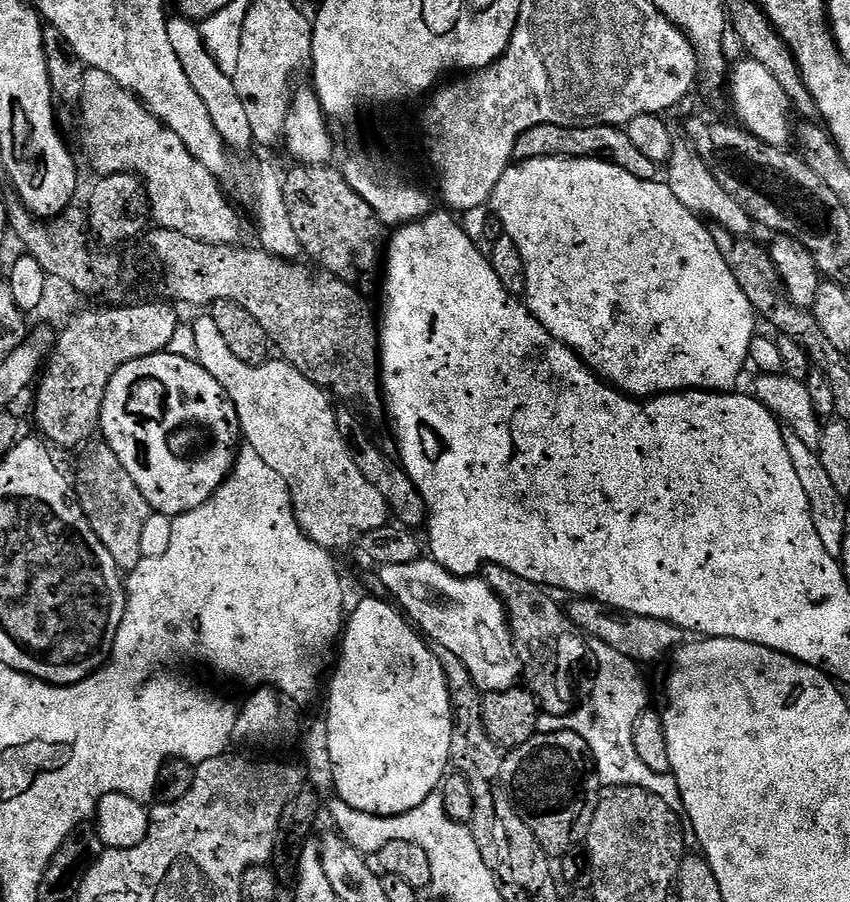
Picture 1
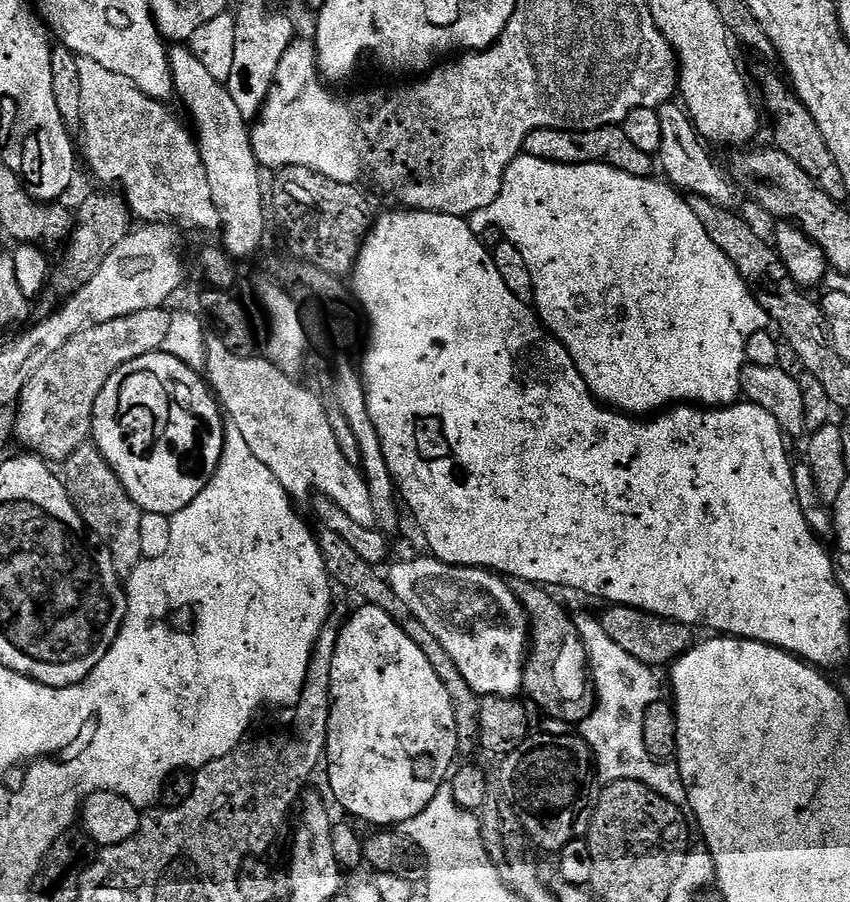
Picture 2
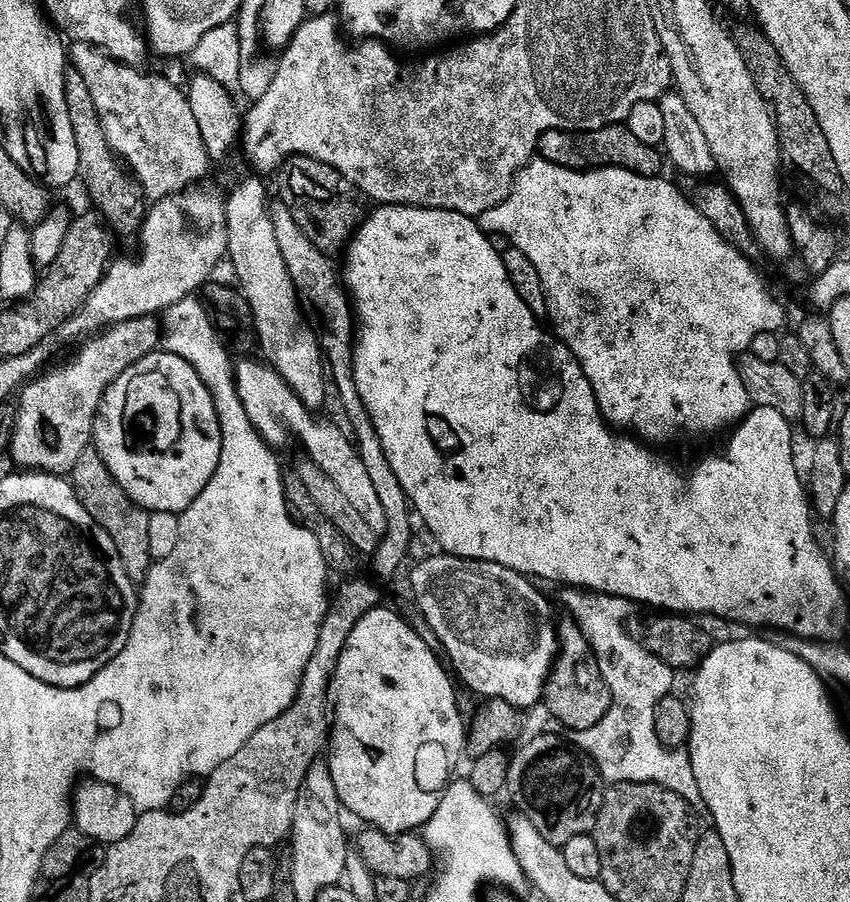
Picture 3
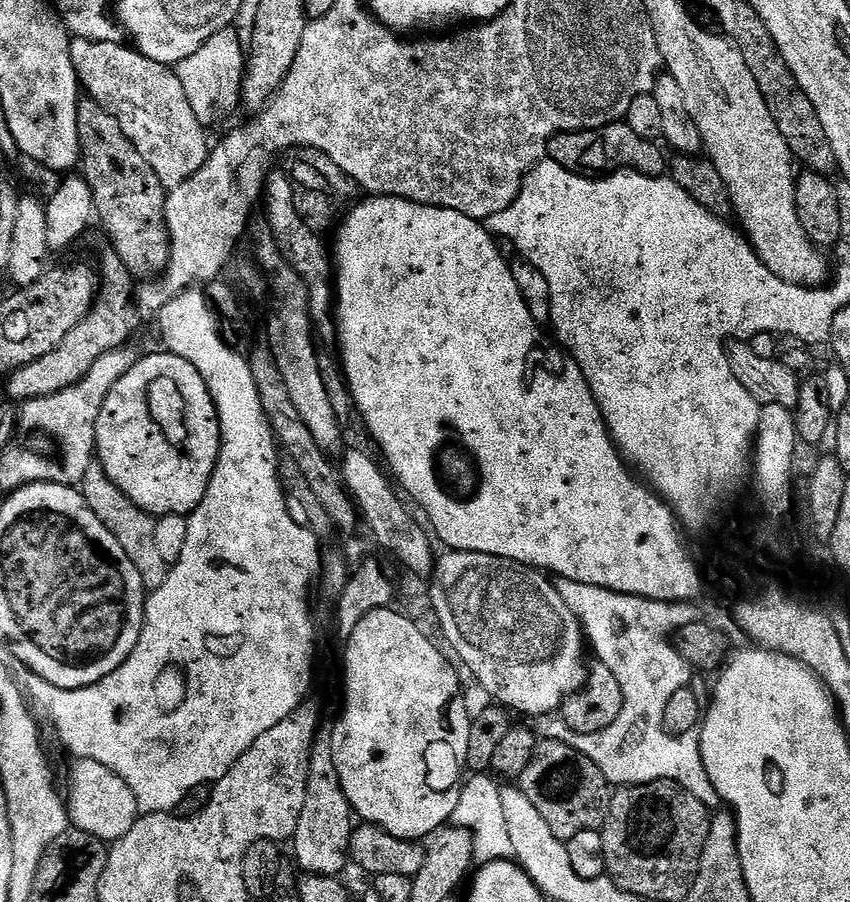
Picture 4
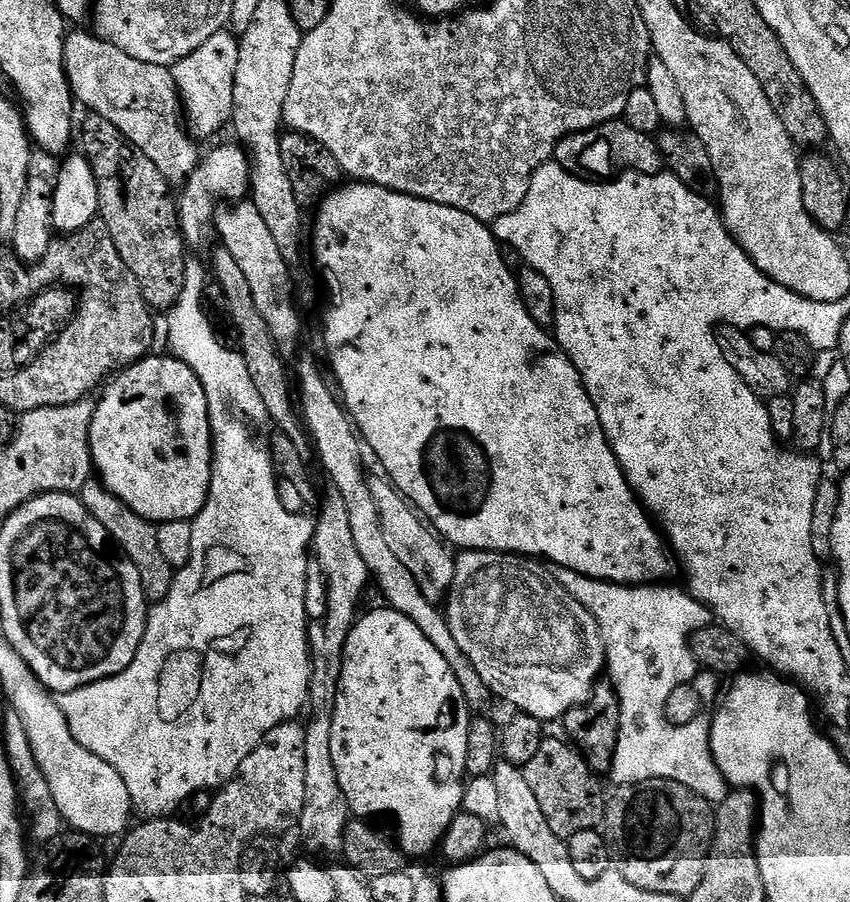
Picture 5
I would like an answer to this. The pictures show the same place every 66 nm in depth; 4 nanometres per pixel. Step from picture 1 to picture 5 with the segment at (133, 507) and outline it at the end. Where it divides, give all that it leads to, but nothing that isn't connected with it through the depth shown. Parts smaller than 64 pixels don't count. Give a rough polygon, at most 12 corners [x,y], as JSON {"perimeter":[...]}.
{"perimeter":[[96,478],[79,498],[134,562],[145,599],[170,592],[157,527]]}

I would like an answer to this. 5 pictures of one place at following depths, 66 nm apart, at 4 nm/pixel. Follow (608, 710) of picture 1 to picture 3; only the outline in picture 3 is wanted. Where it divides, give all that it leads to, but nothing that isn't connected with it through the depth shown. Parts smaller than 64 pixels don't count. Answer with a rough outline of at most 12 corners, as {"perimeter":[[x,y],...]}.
{"perimeter":[[565,587],[612,709],[574,743],[612,784],[701,803],[655,707],[674,669],[628,633],[629,601]]}

